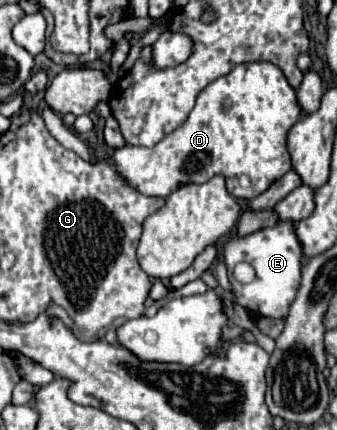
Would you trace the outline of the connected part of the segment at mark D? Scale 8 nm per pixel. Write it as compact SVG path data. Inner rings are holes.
M243 63L209 83L185 123L155 147L115 149L115 169L133 189L149 197L167 197L181 185L207 183L211 177L223 175L233 197L253 199L291 169L285 139L299 117L295 91L277 65ZM223 101L231 101L231 105L223 109Z

